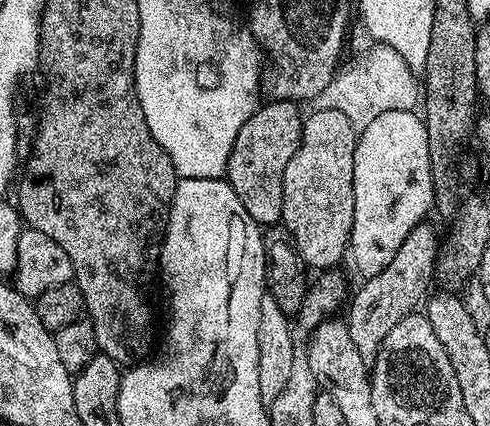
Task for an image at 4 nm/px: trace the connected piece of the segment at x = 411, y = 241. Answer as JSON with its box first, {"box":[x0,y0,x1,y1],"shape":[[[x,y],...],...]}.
{"box":[345,220,441,364],"shape":[[[427,220],[417,223],[413,232],[405,236],[401,248],[397,248],[393,260],[389,260],[389,264],[385,264],[385,268],[381,268],[377,276],[366,279],[362,283],[363,287],[356,294],[354,291],[350,295],[349,305],[345,310],[349,340],[353,340],[357,352],[361,352],[361,356],[369,364],[375,361],[385,336],[389,336],[389,331],[397,324],[401,324],[405,316],[412,314],[418,307],[415,305],[419,301],[420,305],[432,289],[430,286],[431,282],[433,286],[435,262],[439,258],[441,242],[438,237],[435,239],[435,230],[429,223],[430,221]]]}

